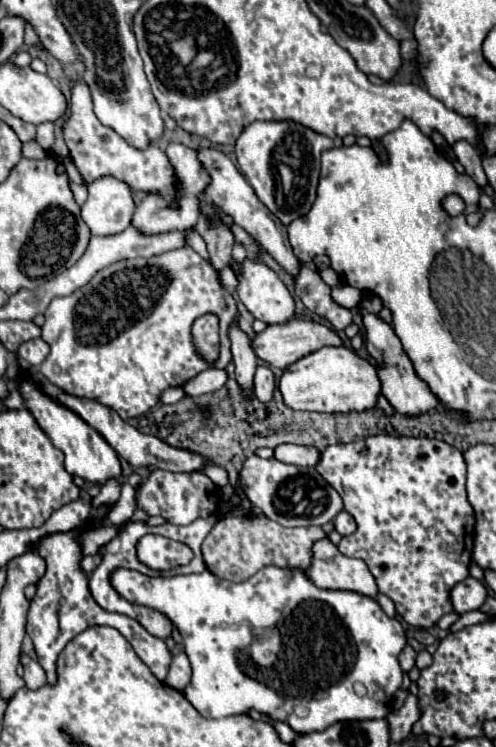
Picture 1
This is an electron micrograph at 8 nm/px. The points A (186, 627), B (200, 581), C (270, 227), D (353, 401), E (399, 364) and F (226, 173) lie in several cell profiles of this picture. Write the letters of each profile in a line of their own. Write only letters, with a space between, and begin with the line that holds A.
A B
C F
D
E

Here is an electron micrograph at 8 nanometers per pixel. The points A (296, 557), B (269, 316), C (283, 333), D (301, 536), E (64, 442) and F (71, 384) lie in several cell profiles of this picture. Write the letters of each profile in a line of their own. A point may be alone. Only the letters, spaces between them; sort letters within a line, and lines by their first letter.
A D
B
C
E
F

